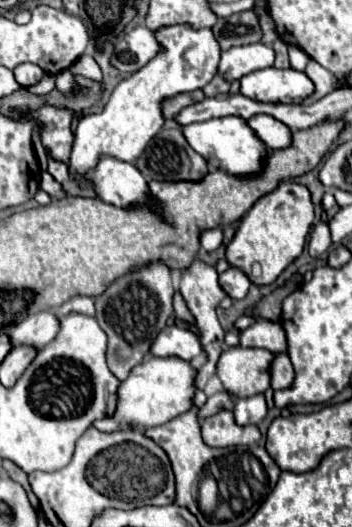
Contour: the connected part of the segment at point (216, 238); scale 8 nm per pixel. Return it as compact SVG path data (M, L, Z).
M211 228L211 230L203 230L201 236L199 236L199 242L201 242L201 248L205 248L207 252L213 252L221 246L223 242L223 234L221 234L221 228Z

